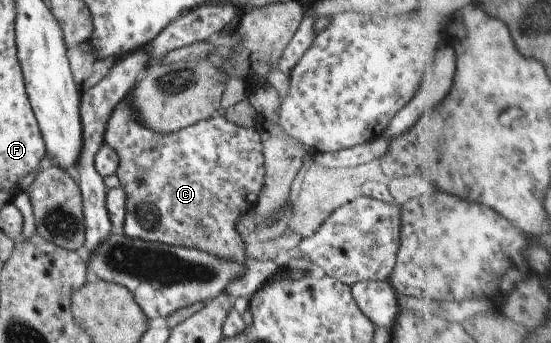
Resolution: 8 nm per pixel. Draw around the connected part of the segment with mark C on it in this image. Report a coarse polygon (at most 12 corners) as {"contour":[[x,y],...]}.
{"contour":[[213,114],[177,132],[107,121],[111,230],[237,260],[251,296],[279,267],[235,222],[265,182],[261,131]]}

